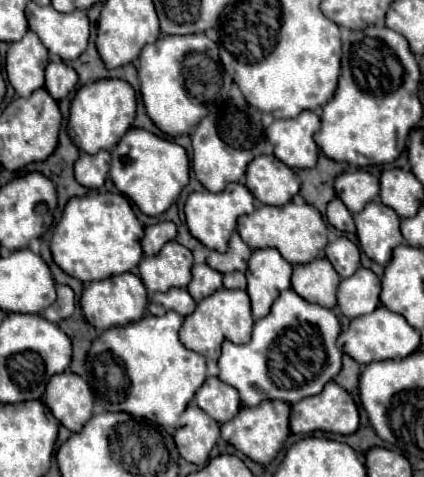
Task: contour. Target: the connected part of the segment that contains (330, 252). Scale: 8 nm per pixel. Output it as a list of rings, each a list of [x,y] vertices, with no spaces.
[[[346,237],[326,245],[326,259],[334,265],[340,277],[350,277],[360,267],[360,249]]]

